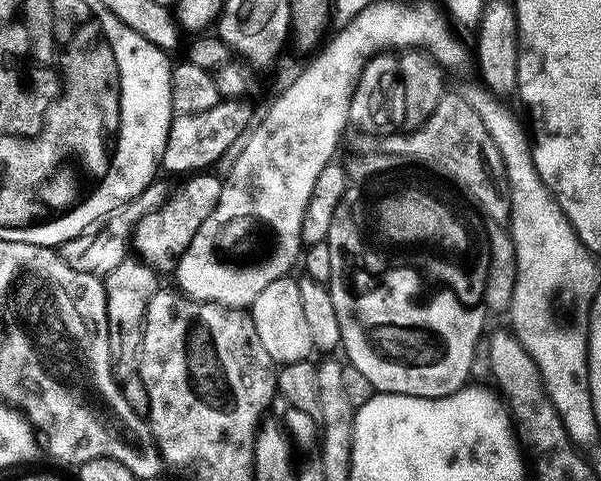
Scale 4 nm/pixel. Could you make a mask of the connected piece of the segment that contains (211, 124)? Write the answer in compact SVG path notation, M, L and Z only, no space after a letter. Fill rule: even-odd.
M229 97L203 113L177 115L169 127L169 136L167 145L163 149L161 167L169 171L197 173L202 169L212 168L209 166L216 159L223 158L229 150L232 152L235 144L250 130L251 124L254 122L252 109L247 104L240 103L241 101L240 98Z

